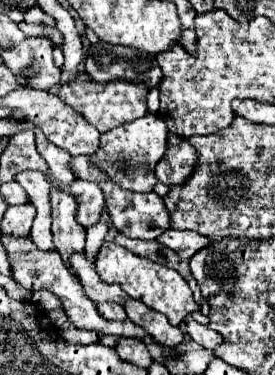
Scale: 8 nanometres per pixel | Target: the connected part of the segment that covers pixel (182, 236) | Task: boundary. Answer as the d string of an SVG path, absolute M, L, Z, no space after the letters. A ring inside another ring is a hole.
M165 230L159 238L159 244L175 250L179 254L179 258L189 260L195 252L199 252L201 248L205 248L211 240L207 236L201 236L199 232L191 232L191 230Z

